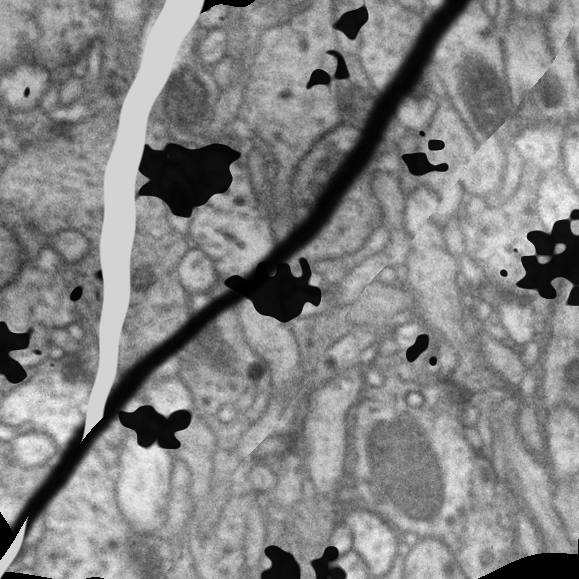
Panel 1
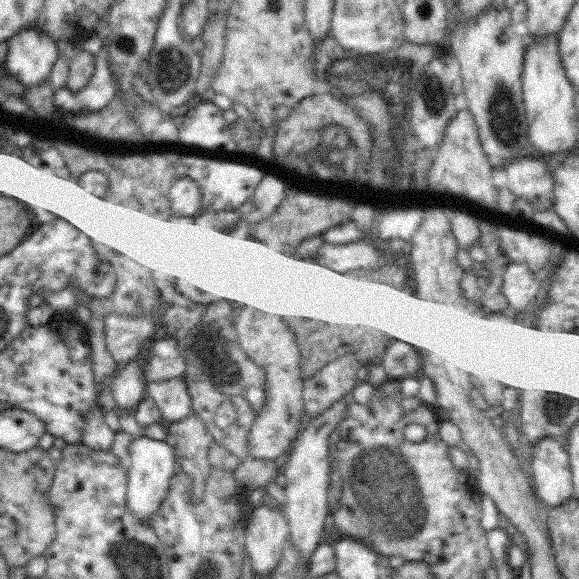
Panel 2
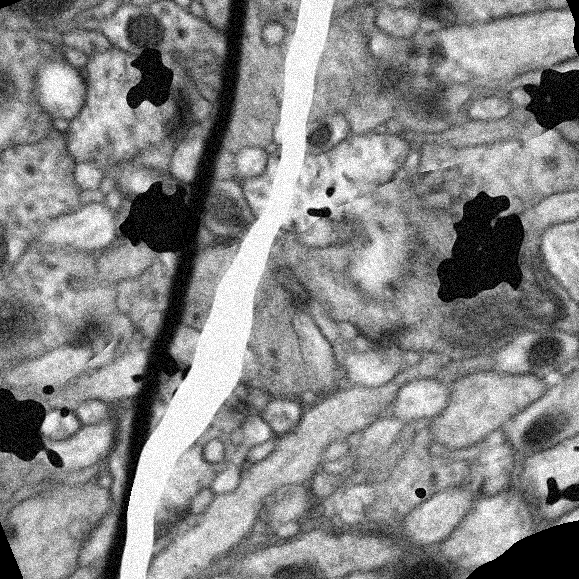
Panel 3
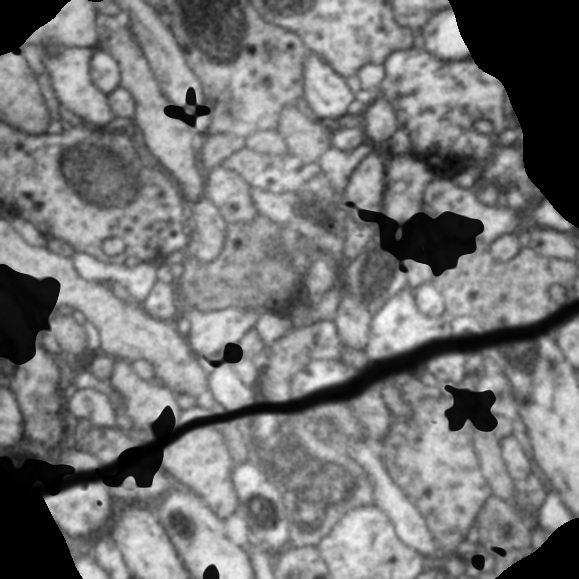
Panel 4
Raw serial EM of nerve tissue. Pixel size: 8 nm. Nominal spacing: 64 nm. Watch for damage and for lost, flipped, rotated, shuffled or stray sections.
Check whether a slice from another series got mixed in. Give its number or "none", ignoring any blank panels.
none

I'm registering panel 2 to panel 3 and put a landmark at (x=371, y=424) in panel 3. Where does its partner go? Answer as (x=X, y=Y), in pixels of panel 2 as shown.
(x=454, y=237)

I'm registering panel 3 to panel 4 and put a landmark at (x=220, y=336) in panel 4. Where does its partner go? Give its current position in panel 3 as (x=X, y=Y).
(x=326, y=363)

